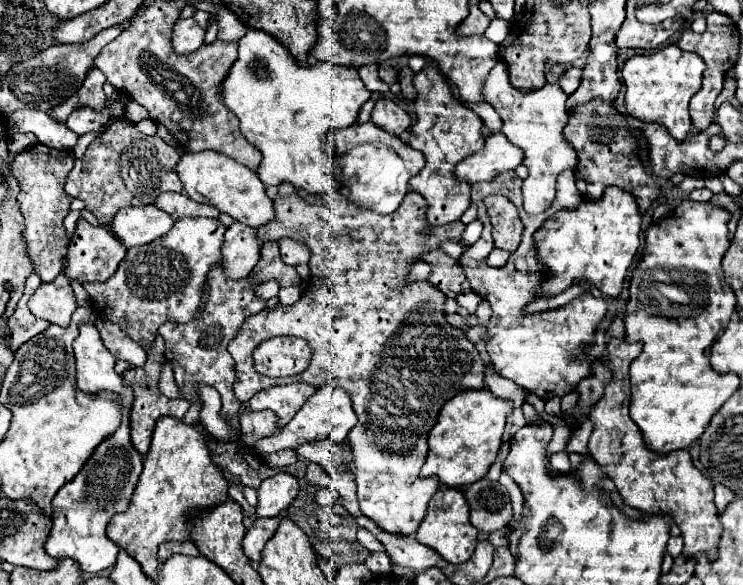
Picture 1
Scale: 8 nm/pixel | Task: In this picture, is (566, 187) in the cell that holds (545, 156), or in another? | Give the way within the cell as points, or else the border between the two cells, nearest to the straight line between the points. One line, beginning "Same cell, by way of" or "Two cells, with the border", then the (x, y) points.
Two cells, with the border (523, 181), (521, 191), (523, 194), (524, 210), (528, 214), (539, 214), (548, 210), (554, 201), (557, 177), (560, 175), (560, 172), (575, 169)

